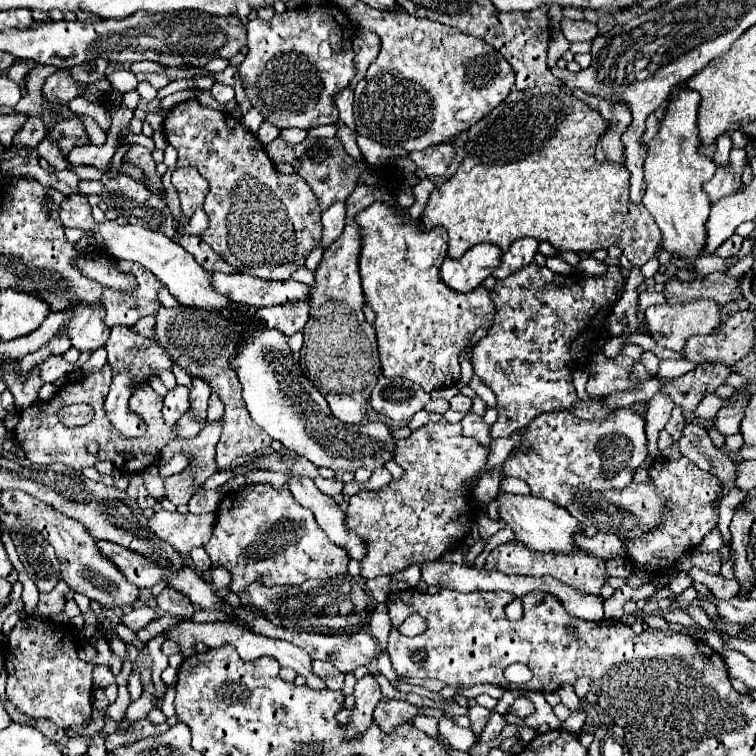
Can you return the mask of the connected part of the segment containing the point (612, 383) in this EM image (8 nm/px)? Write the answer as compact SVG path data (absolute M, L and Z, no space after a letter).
M625 345L621 353L615 359L605 359L603 353L595 353L589 359L589 381L587 381L587 393L591 397L607 397L615 391L629 391L631 381L629 373L633 363L641 359L643 349L639 345Z

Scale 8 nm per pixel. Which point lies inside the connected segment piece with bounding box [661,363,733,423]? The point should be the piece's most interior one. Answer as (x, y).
(687, 391)

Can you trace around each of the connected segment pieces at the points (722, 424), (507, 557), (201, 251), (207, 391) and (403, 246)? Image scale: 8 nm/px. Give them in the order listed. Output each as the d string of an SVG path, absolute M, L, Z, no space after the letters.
M733 395L731 401L733 401L733 403L731 403L729 407L723 407L723 409L715 415L715 419L713 419L713 427L715 427L723 437L735 435L735 433L739 431L739 423L741 423L743 411L745 411L745 407L747 407L747 403L743 401L743 397Z
M519 541L495 547L487 557L485 569L487 571L499 571L499 573L505 573L505 575L527 575L527 577L551 575L551 577L555 577L555 579L559 579L559 581L563 581L563 583L567 583L567 585L571 585L579 591L585 591L585 593L599 593L601 585L605 583L605 579L603 579L605 577L605 561L593 557L587 551L575 549L569 555L563 555L563 553L535 553L535 551L527 549L525 545L521 545Z
M179 235L177 243L189 251L207 271L221 271L221 273L235 273L235 269L231 265L227 265L207 243L203 243L199 237L193 235Z
M199 377L193 379L191 391L189 391L189 403L191 403L191 409L199 415L199 419L201 419L203 425L205 425L205 417L207 417L209 395L211 395L211 387L207 385L207 381L203 381Z
M383 201L371 203L367 209L355 215L355 221L361 231L359 273L365 301L377 313L373 327L377 331L383 375L411 379L427 393L433 389L453 387L459 381L459 353L469 345L469 339L479 327L493 325L495 307L489 291L485 287L477 287L471 293L457 293L439 277L439 267L447 257L447 233L443 227L425 231L423 223L411 219L403 207Z

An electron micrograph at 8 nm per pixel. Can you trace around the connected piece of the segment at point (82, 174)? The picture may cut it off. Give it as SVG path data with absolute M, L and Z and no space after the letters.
M72 165L69 170L75 171L75 173L79 175L79 179L85 179L85 181L99 181L99 179L101 179L101 175L105 173L105 171L101 171L101 169L95 169L95 167L76 165Z

